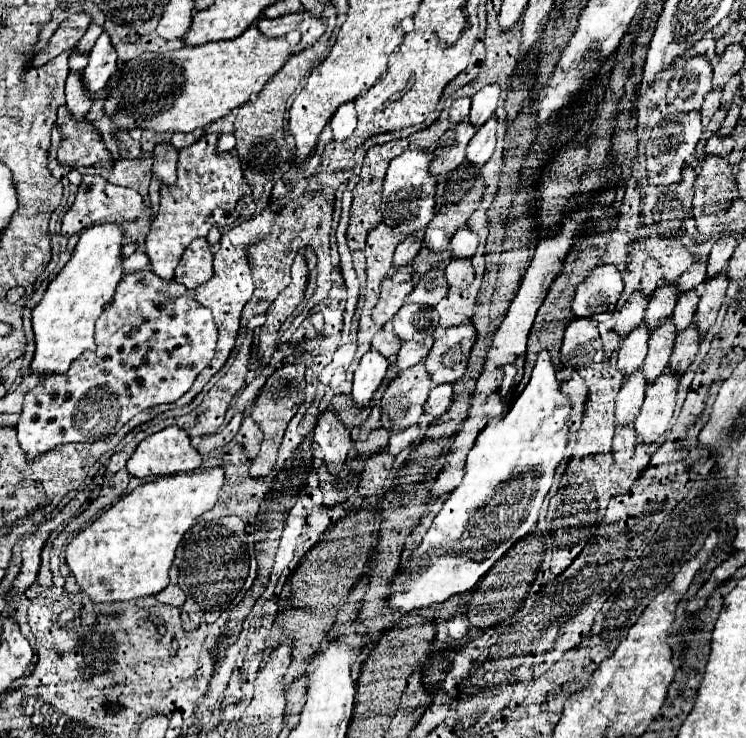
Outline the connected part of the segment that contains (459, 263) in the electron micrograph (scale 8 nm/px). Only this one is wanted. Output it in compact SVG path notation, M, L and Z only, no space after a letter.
M455 258L455 260L449 262L445 274L447 274L449 286L467 288L473 282L473 278L475 278L475 268L473 268L471 260L467 260L467 258Z

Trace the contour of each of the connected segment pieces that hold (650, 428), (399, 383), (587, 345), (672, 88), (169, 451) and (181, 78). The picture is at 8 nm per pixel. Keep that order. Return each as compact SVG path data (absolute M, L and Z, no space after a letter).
M665 368L663 374L659 374L659 378L655 378L655 382L647 388L645 402L633 424L645 442L655 442L665 432L675 410L677 390L679 378L671 368Z
M419 362L393 378L381 398L381 424L389 432L399 432L403 428L419 422L423 414L423 404L427 402L429 390L435 384L427 376L425 362Z
M589 318L571 320L563 336L561 364L579 368L601 360L603 360L603 348L595 322Z
M705 56L689 58L683 68L675 70L669 82L667 98L673 98L673 106L681 112L699 110L705 94L711 90L713 70Z
M179 426L165 428L157 434L151 434L145 440L141 440L141 444L137 446L137 450L133 452L133 456L127 462L129 474L137 476L137 478L171 476L171 474L179 474L179 472L193 472L199 466L201 466L201 454L189 444L189 434Z
M251 24L239 38L227 40L227 42L211 42L203 46L185 46L181 50L155 54L145 52L139 58L127 62L121 66L119 76L111 76L105 90L109 92L105 100L105 112L113 116L113 120L119 124L121 130L155 130L155 132L193 132L197 128L203 128L223 116L227 116L237 106L251 100L251 96L257 96L263 86L269 82L271 76L275 76L289 56L297 52L297 44L301 40L301 32L293 30L279 38L267 38L263 32L257 30L257 24Z

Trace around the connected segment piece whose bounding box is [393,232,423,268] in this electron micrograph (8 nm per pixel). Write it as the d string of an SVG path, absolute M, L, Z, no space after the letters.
M419 232L419 234L411 234L411 238L405 238L399 246L397 246L397 250L395 250L395 256L393 256L393 266L397 268L397 266L405 266L407 262L411 262L415 256L417 256L417 252L419 252L419 248L423 246L423 238L421 238L423 234Z

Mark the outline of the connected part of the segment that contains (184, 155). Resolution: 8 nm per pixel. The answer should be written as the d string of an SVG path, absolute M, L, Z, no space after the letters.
M205 134L193 146L183 148L179 152L175 186L161 186L161 208L151 222L145 244L153 272L163 280L173 280L181 254L195 238L207 236L213 226L231 226L239 218L235 210L237 202L251 194L251 188L241 174L239 160L229 152L219 154L217 140L219 134Z

